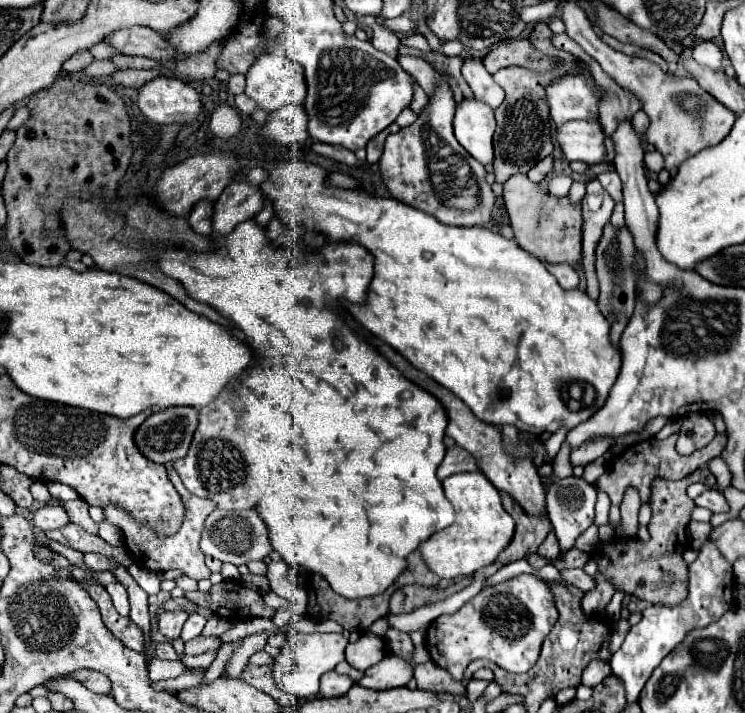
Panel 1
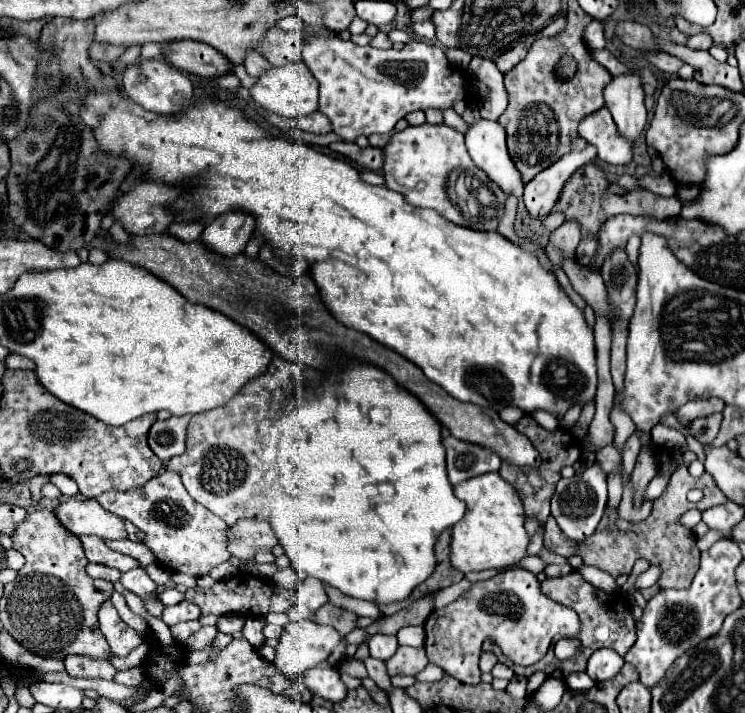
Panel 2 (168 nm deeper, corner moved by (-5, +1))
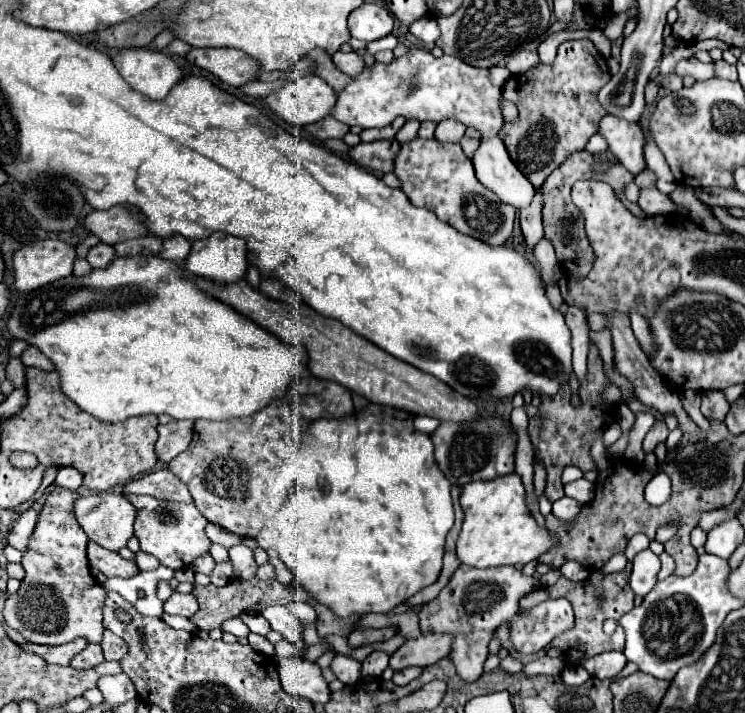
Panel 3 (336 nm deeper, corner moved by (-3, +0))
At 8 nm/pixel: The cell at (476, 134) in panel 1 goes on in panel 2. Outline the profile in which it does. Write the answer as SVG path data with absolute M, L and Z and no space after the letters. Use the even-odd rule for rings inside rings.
M477 120L467 128L465 144L473 162L491 180L495 180L503 188L503 192L515 196L523 194L523 182L509 158L505 146L505 130L499 122Z

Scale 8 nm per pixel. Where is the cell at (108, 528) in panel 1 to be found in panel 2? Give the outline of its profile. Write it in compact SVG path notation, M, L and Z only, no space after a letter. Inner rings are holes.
M69 498L55 508L55 514L63 528L75 536L93 534L111 540L121 540L127 536L123 518L103 510L97 500Z

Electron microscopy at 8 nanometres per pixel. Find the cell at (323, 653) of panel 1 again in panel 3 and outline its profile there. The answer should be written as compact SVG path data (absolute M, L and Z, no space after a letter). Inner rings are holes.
M287 639L275 643L275 655L277 655L277 657L293 657L297 649L299 649L299 647L293 645L293 643L289 643Z

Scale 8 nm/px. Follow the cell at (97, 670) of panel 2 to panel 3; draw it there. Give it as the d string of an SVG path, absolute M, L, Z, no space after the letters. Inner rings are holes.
M89 643L81 653L77 653L71 661L71 667L75 669L89 669L103 663L103 655L101 655L101 645L97 643Z

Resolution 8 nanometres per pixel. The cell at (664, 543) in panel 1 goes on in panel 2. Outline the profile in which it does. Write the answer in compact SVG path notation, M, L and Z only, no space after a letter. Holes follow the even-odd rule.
M679 466L679 470L673 472L665 492L653 500L653 512L647 520L643 520L641 524L631 524L625 520L619 520L617 514L611 516L603 516L603 520L597 526L597 532L591 534L591 538L585 538L583 542L579 542L579 546L571 546L571 542L567 542L567 538L563 538L563 532L559 530L557 522L549 516L545 522L545 548L569 558L571 550L575 550L575 554L579 554L583 558L585 564L595 566L607 574L611 574L613 578L621 576L621 574L631 574L635 562L639 558L645 558L651 566L659 566L661 568L661 576L657 580L657 586L661 590L665 588L689 588L697 568L699 568L699 548L697 548L697 536L685 528L679 518L687 512L687 510L707 510L711 506L717 506L719 502L727 502L725 494L715 486L715 480L711 478L711 474L703 474L701 478L693 478L687 472L687 466ZM691 488L701 488L705 492L703 500L699 502L689 502L687 500L687 492Z

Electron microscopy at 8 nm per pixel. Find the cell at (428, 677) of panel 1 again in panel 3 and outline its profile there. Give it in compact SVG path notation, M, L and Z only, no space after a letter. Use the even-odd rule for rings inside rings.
M407 667L407 669L401 669L401 671L395 671L395 675L393 675L393 683L395 685L407 685L407 683L411 683L415 677L419 677L421 675L421 667Z

